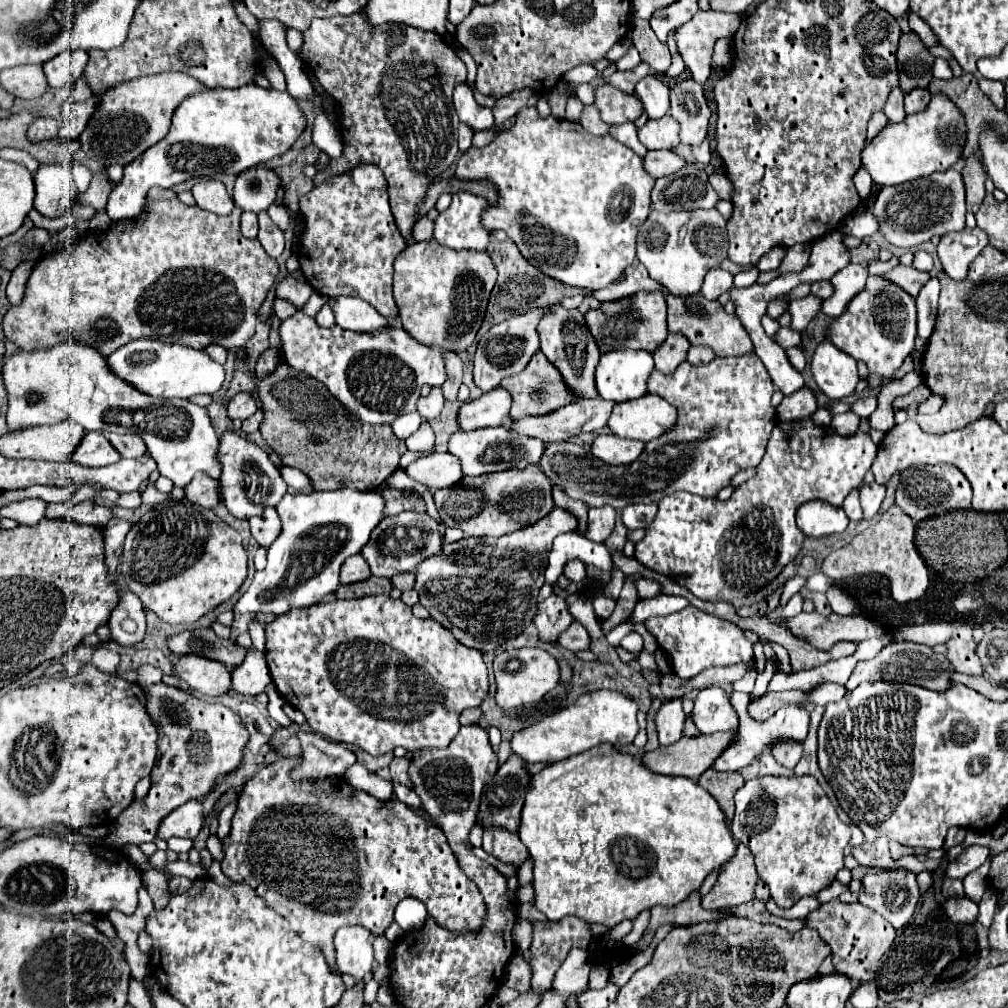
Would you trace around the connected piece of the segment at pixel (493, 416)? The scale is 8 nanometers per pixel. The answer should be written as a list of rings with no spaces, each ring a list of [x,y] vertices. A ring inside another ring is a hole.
[[[496,387],[460,407],[458,413],[460,429],[472,431],[482,427],[504,425],[510,421],[510,405],[512,405],[512,395],[506,389]]]

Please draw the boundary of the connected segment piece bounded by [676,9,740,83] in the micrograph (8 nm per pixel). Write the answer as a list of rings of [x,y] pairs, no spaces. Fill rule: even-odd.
[[[698,11],[688,23],[676,29],[676,41],[678,41],[678,53],[684,59],[686,67],[692,73],[692,79],[698,83],[704,83],[712,73],[712,51],[714,43],[720,37],[732,37],[738,31],[740,15],[736,13],[720,13],[720,11]]]

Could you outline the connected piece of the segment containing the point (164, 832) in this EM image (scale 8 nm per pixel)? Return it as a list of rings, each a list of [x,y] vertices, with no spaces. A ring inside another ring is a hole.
[[[192,799],[190,803],[184,803],[182,807],[174,809],[158,829],[158,837],[168,839],[168,837],[186,837],[186,839],[196,839],[204,825],[204,807],[200,801]]]

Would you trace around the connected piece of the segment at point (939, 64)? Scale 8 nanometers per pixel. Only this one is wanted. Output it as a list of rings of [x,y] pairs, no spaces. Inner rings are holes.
[[[944,59],[934,61],[934,77],[936,79],[952,79],[952,71]]]

